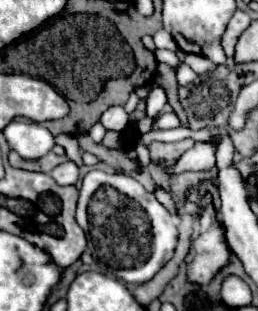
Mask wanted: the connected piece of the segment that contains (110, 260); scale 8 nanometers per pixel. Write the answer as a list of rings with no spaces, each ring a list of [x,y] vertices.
[[[92,169],[80,187],[76,221],[92,243],[92,253],[116,279],[124,283],[150,281],[172,257],[178,229],[170,211],[134,177]]]

